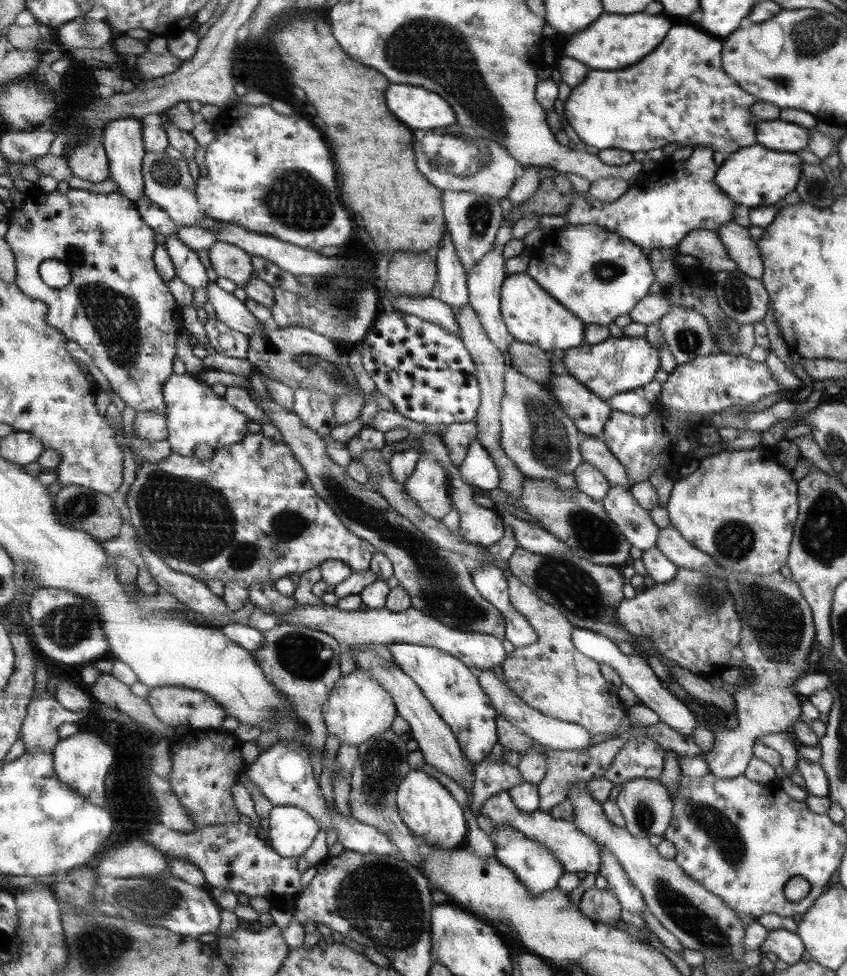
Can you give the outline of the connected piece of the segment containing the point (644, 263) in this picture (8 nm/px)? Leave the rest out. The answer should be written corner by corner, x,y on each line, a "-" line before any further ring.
584,224
567,225
556,232
549,232
538,248
527,251
531,256
529,274
548,294
563,303
572,314
583,319
585,325
608,325
618,316
630,314
632,309
646,297
655,281
655,271
643,247
636,246
627,238
609,231
606,227

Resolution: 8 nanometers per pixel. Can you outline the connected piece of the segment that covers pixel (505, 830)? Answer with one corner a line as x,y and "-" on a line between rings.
494,824
494,828
496,830
495,857
514,872
531,896
540,896
557,887
558,879
564,872
557,856
550,854
547,846
540,846
507,824

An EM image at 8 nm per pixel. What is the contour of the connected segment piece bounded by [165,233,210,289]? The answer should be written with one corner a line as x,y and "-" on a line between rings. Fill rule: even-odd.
177,233
166,236
167,242
165,247
171,256
175,266
175,276
190,288
206,288
210,281
206,275
206,268
196,251
188,248
178,237

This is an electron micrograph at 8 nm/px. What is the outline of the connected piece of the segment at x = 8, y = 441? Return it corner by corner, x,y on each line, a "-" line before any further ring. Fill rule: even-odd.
13,431
1,438
1,453
6,460
25,466
36,463
47,448
32,433

